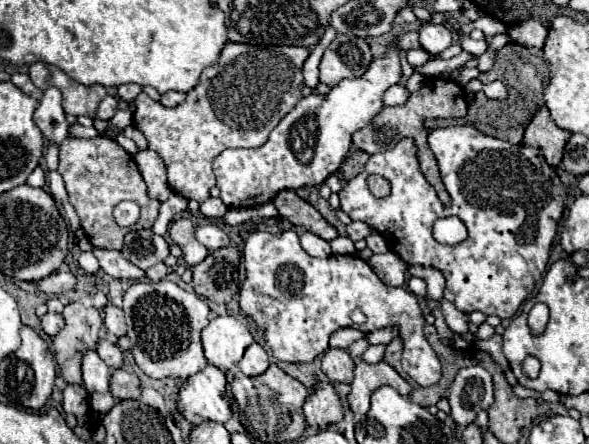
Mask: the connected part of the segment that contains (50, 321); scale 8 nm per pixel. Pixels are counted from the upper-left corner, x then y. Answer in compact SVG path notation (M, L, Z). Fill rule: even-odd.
M46 312L40 320L42 320L42 330L48 336L56 336L64 326L64 318L60 314L54 314L54 312Z

